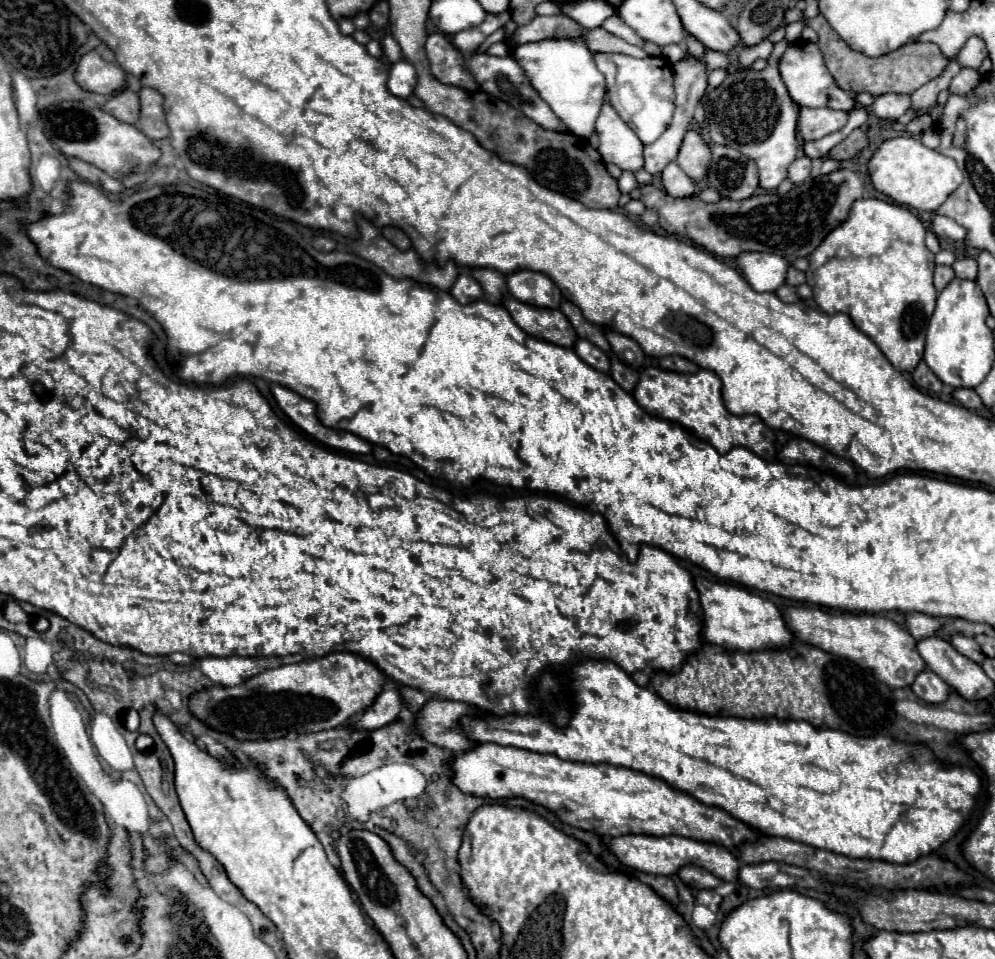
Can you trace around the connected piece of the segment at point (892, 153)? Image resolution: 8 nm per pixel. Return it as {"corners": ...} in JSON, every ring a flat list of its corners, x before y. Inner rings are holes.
{"corners":[[896,136,886,140,870,158,868,172,874,188,890,196,896,204,934,212,962,184,962,172,956,162,932,148,926,148,912,136]]}

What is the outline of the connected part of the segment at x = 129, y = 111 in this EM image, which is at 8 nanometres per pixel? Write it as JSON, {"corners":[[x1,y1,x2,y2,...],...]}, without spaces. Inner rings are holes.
{"corners":[[124,88,118,96,112,96,106,104,104,110,108,114,112,114,114,118,118,118,120,122,126,124,136,124,138,116,140,116,140,98,136,92]]}

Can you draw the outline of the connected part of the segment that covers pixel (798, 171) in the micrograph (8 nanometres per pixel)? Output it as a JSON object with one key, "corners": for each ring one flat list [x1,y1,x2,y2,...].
{"corners":[[802,156,802,158,796,158,790,168,788,168,788,178,794,182,794,184,802,184,808,180,810,176,810,164,812,160,808,156]]}

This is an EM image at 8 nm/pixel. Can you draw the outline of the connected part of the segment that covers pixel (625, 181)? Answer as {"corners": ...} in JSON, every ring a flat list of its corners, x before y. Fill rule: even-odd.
{"corners":[[622,172,622,176,618,178,618,186,620,186,620,192,622,194,628,194,630,190,636,188,636,178,632,172]]}

